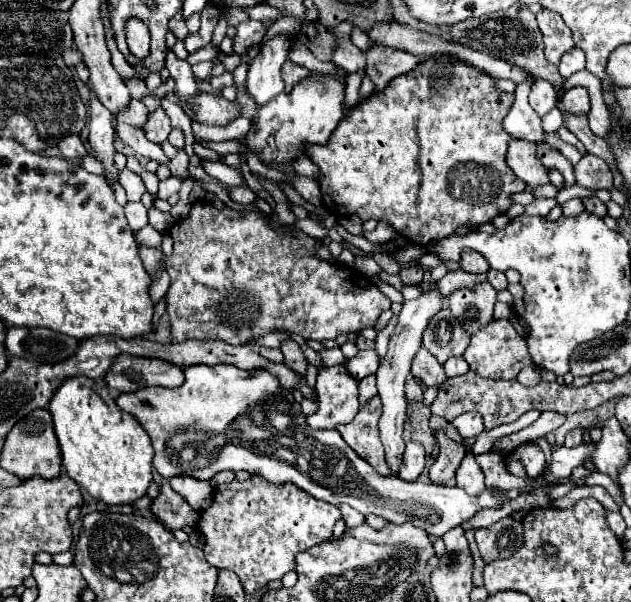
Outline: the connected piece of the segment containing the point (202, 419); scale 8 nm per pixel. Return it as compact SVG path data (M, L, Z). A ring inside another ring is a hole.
M192 365L186 367L186 379L176 389L164 387L146 387L136 393L122 393L116 399L118 407L134 415L144 431L150 435L154 445L154 469L164 477L194 477L200 481L212 479L218 471L248 471L250 475L260 475L274 485L292 483L308 495L328 501L332 505L346 503L362 515L374 513L384 517L390 523L412 523L416 527L426 529L434 537L446 535L452 527L470 521L480 509L500 509L506 501L516 499L520 495L518 489L500 491L486 487L480 495L466 495L460 487L446 487L436 483L420 483L420 481L404 481L400 477L382 477L378 475L364 459L360 459L342 435L336 429L312 429L306 423L306 415L300 409L300 403L294 401L290 389L284 389L276 375L266 369L244 371L232 365ZM282 401L282 429L272 425L274 411Z

